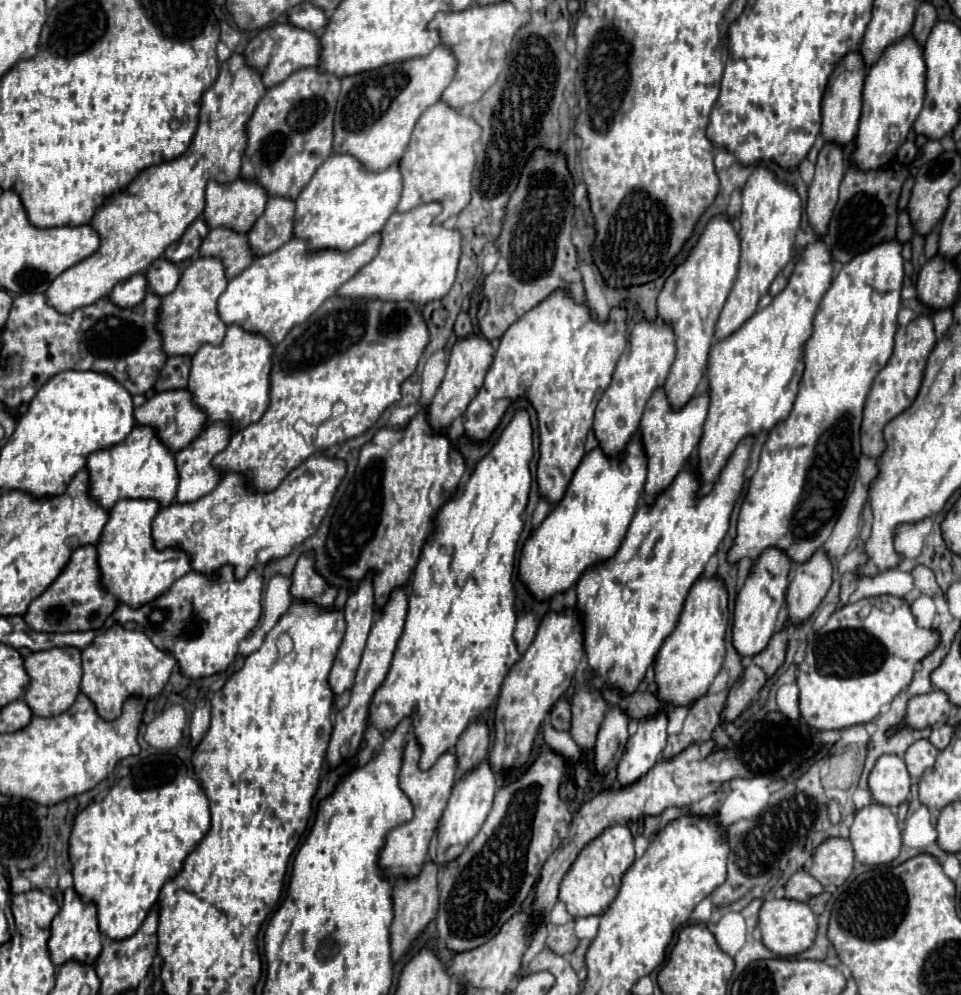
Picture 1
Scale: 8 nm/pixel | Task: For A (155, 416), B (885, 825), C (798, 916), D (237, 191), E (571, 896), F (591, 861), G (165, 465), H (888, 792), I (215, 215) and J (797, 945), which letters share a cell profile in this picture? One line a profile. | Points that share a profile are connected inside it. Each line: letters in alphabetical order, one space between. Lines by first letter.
A
B
C J
D I
E F
G
H

